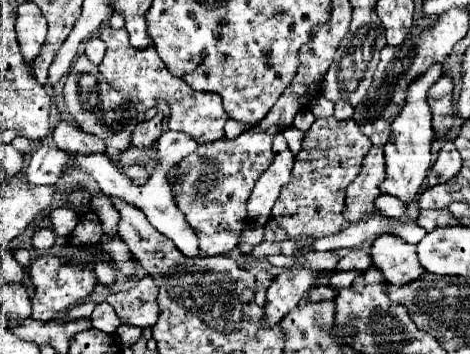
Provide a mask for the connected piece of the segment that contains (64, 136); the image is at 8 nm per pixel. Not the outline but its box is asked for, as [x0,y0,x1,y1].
[52,121,106,153]

